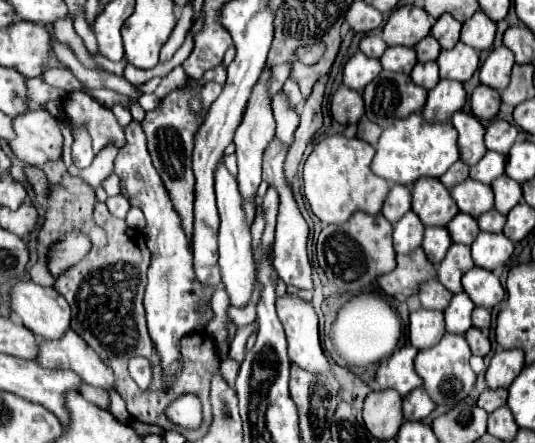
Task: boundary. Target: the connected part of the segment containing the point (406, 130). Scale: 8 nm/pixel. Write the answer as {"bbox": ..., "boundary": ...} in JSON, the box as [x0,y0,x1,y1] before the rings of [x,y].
{"bbox":[372,112,458,186],"boundary":[[[418,112],[388,126],[376,146],[372,172],[388,182],[410,186],[418,178],[440,178],[458,160],[458,132],[452,124],[430,124]]]}

